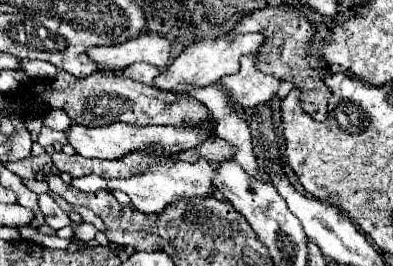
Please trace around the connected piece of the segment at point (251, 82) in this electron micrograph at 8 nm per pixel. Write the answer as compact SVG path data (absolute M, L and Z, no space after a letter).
M255 55L241 57L241 69L235 75L221 77L217 83L227 91L229 105L239 105L239 107L255 107L259 103L269 101L277 87L279 79L261 73L255 67Z

